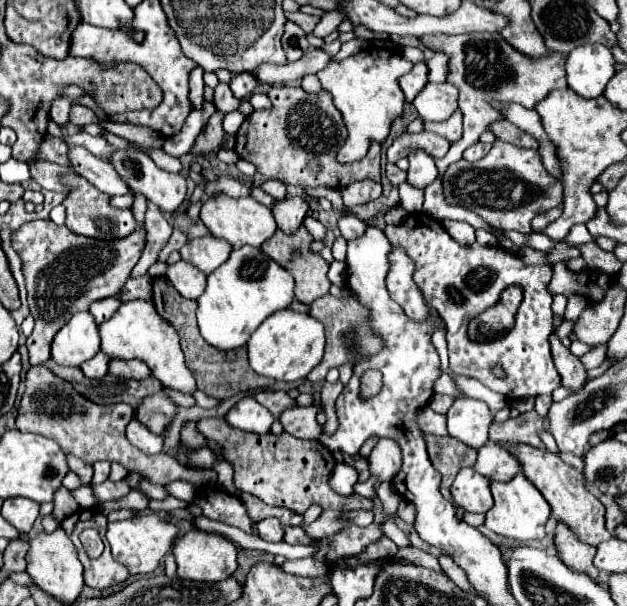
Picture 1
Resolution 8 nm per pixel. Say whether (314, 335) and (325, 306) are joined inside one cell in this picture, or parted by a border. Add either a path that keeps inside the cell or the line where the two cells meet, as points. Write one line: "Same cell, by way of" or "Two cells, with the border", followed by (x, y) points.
Two cells, with the border (306, 381), (310, 371), (320, 364), (325, 353), (325, 327), (320, 321), (309, 314)

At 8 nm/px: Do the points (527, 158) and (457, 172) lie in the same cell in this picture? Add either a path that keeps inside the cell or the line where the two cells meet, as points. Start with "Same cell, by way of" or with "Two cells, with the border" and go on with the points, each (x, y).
Same cell, by way of (523, 157), (519, 167)

